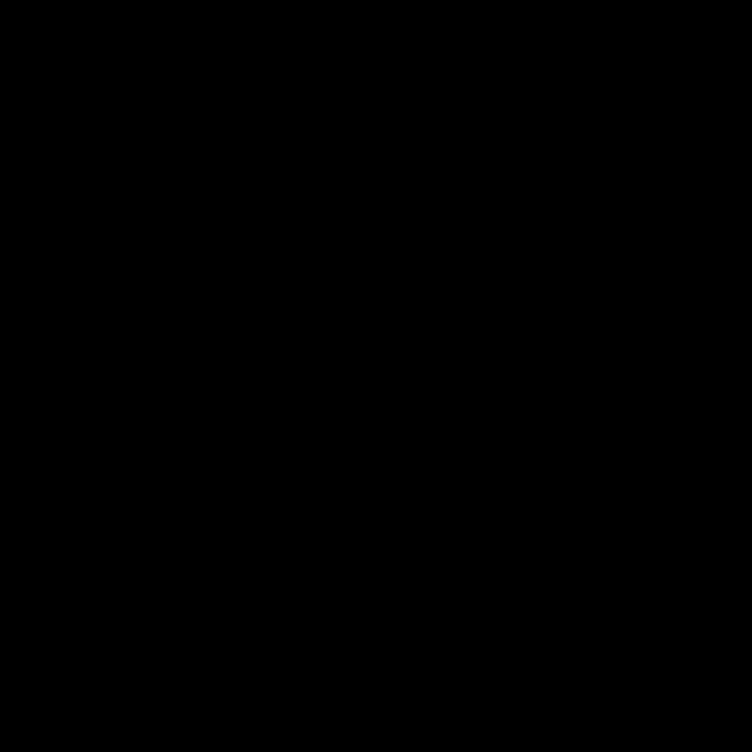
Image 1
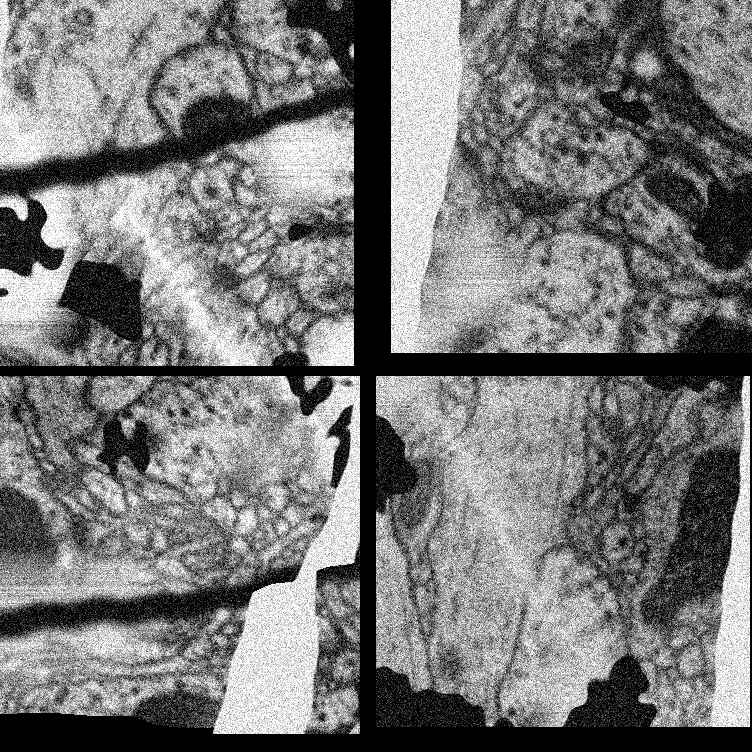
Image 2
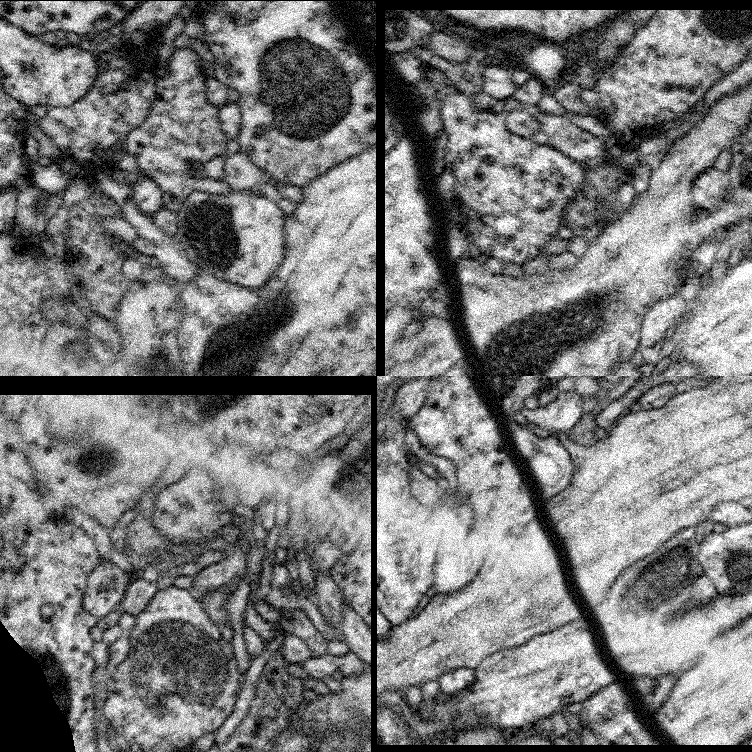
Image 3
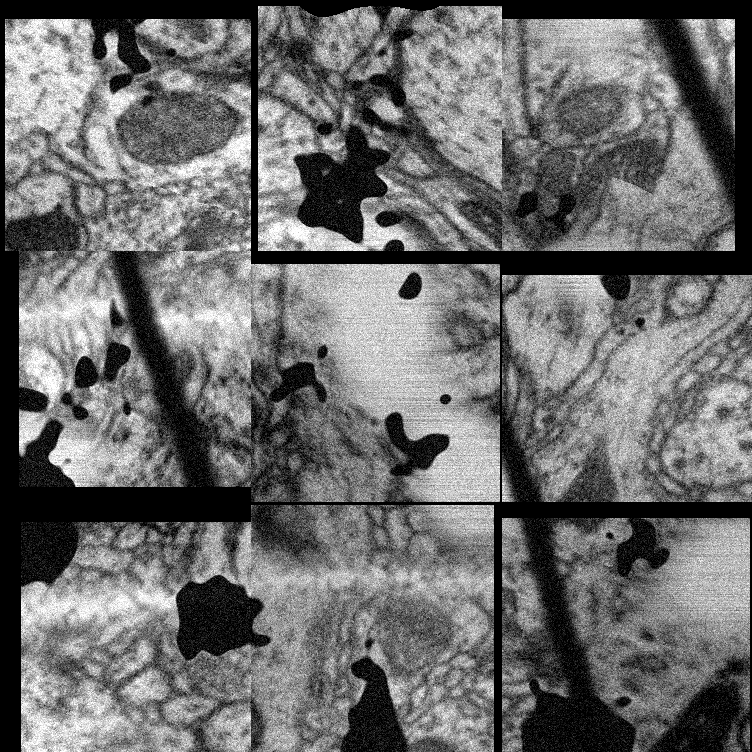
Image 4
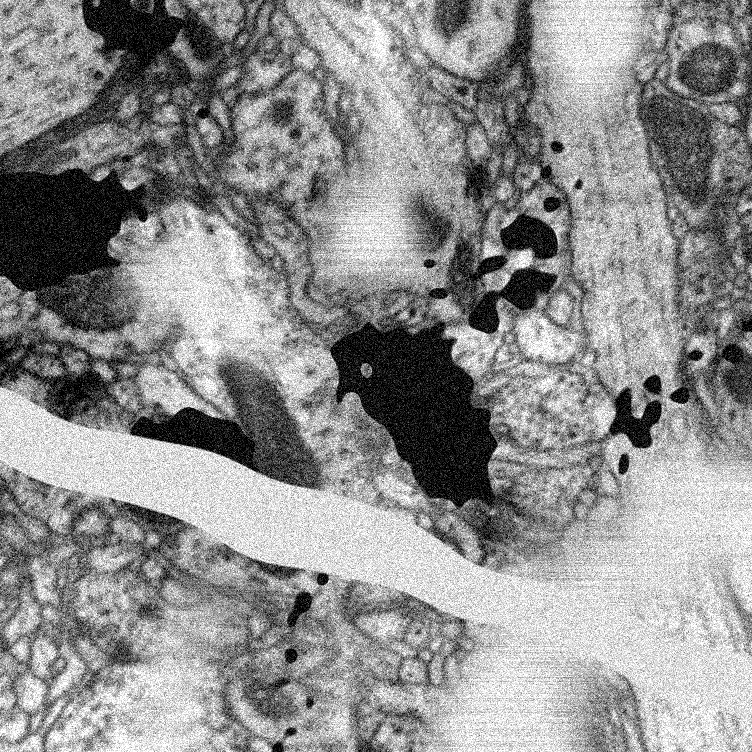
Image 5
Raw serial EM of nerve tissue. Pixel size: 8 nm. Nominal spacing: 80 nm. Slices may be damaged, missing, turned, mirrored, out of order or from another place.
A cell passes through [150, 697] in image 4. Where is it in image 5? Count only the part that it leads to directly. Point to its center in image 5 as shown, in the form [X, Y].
[29, 692]

